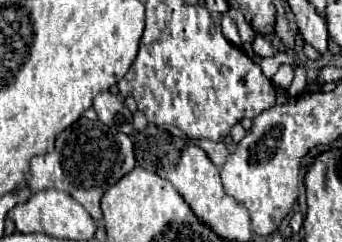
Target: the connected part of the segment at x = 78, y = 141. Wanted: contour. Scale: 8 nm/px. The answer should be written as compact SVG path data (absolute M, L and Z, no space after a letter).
M80 117L68 129L64 129L56 137L56 149L42 157L32 157L30 161L30 177L26 179L30 191L42 189L60 189L78 199L92 219L102 219L100 199L102 195L120 181L126 173L130 173L136 165L134 159L134 143L128 135L120 131L112 131L108 125L100 121L90 121Z

